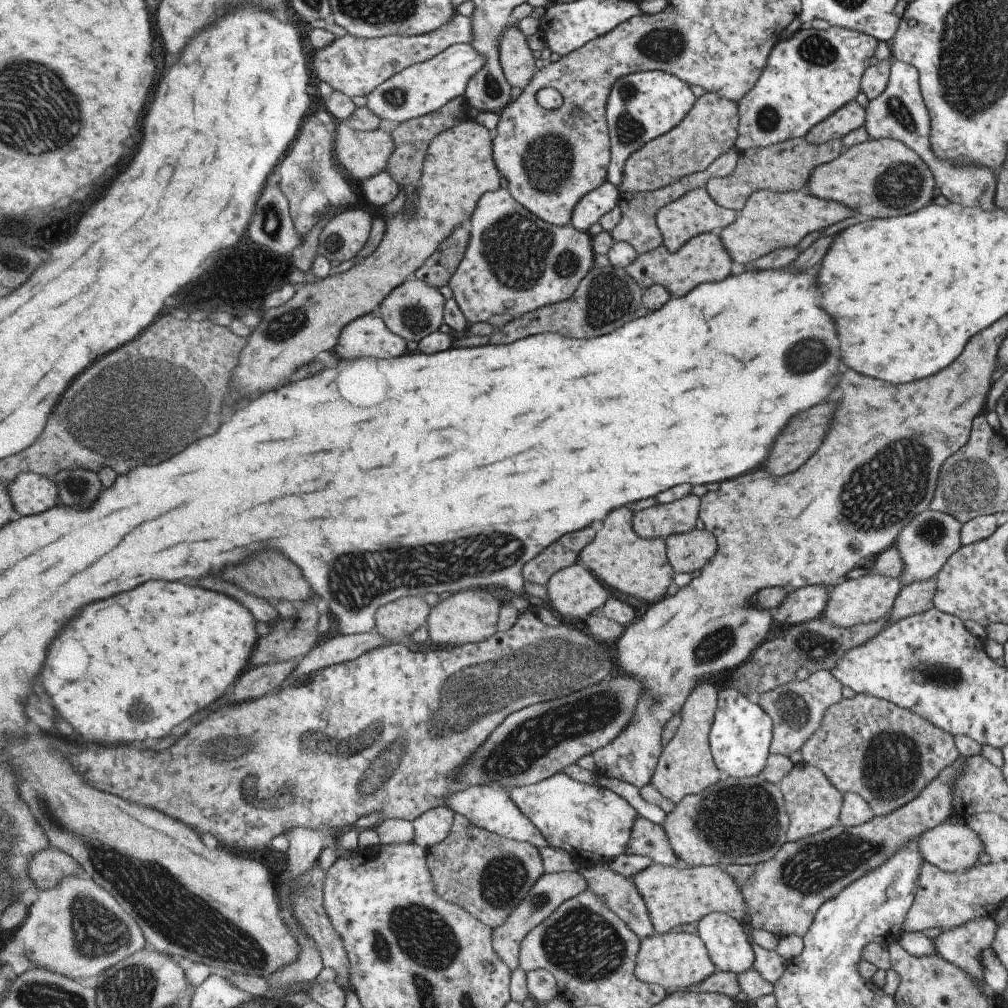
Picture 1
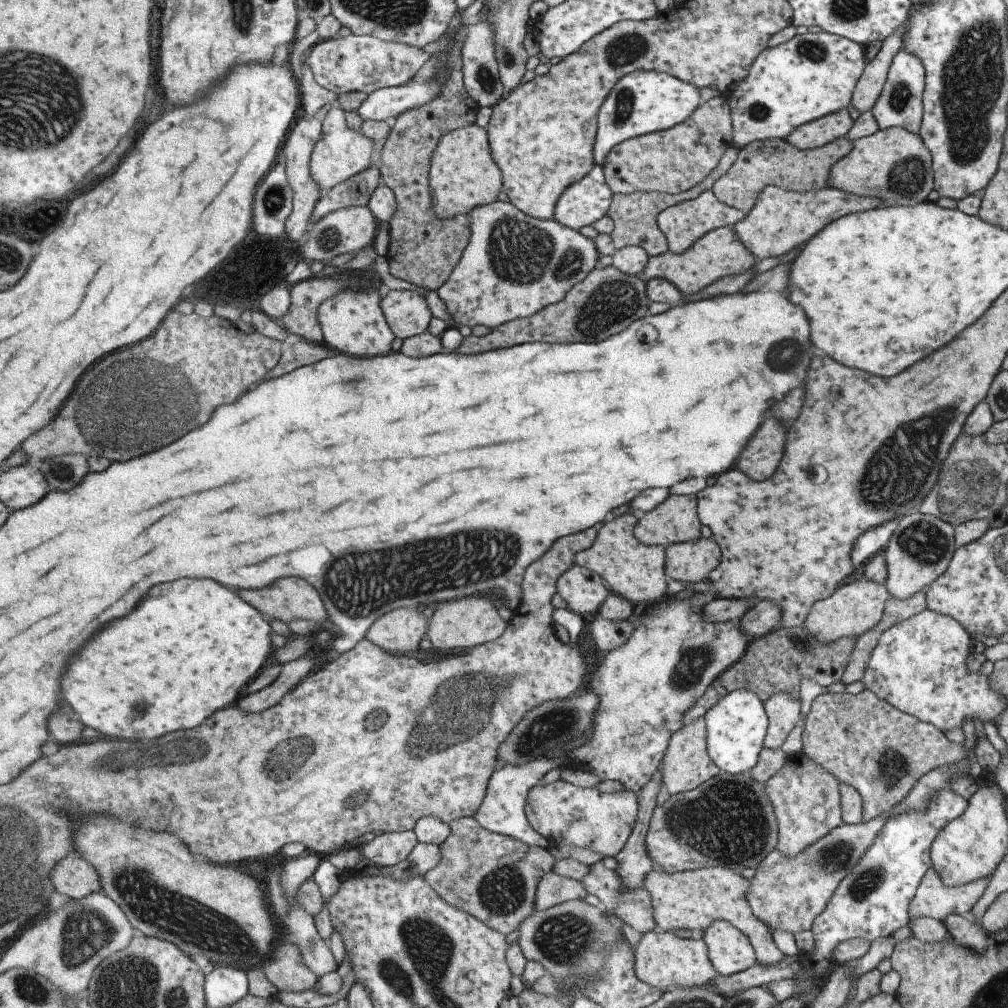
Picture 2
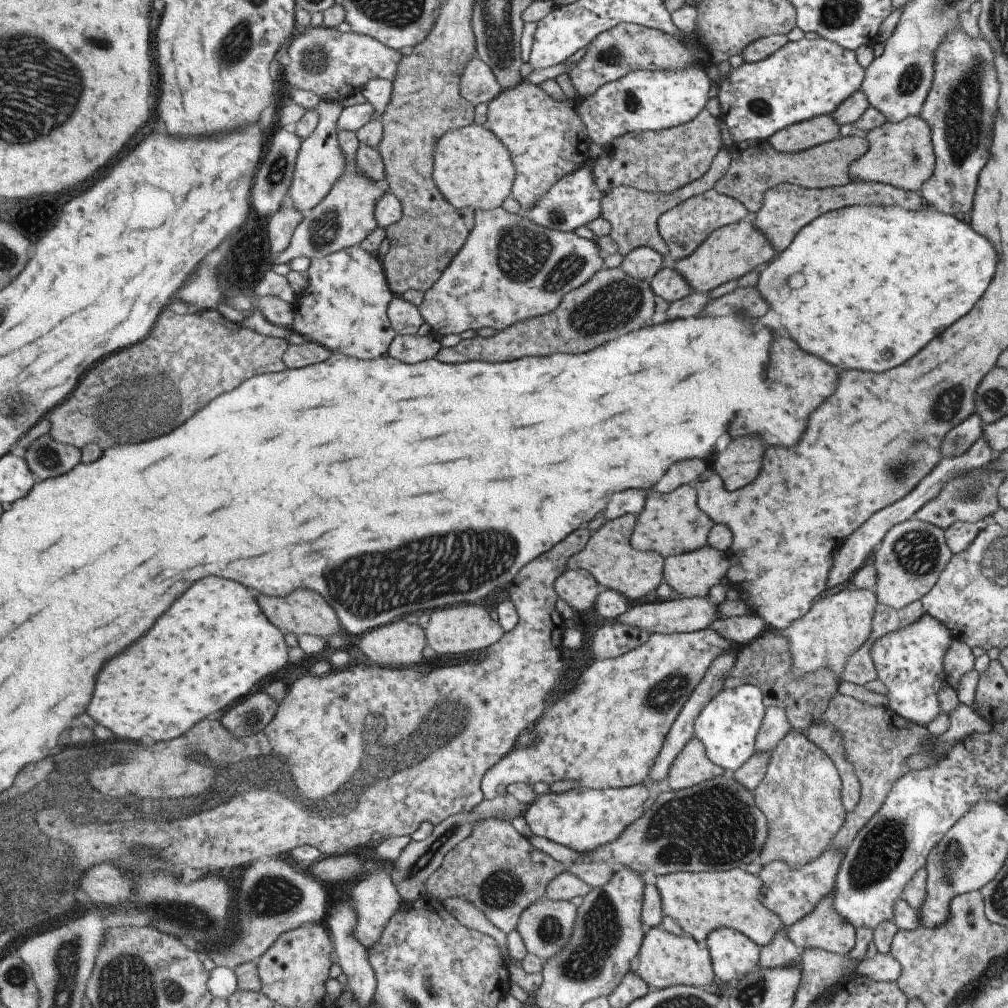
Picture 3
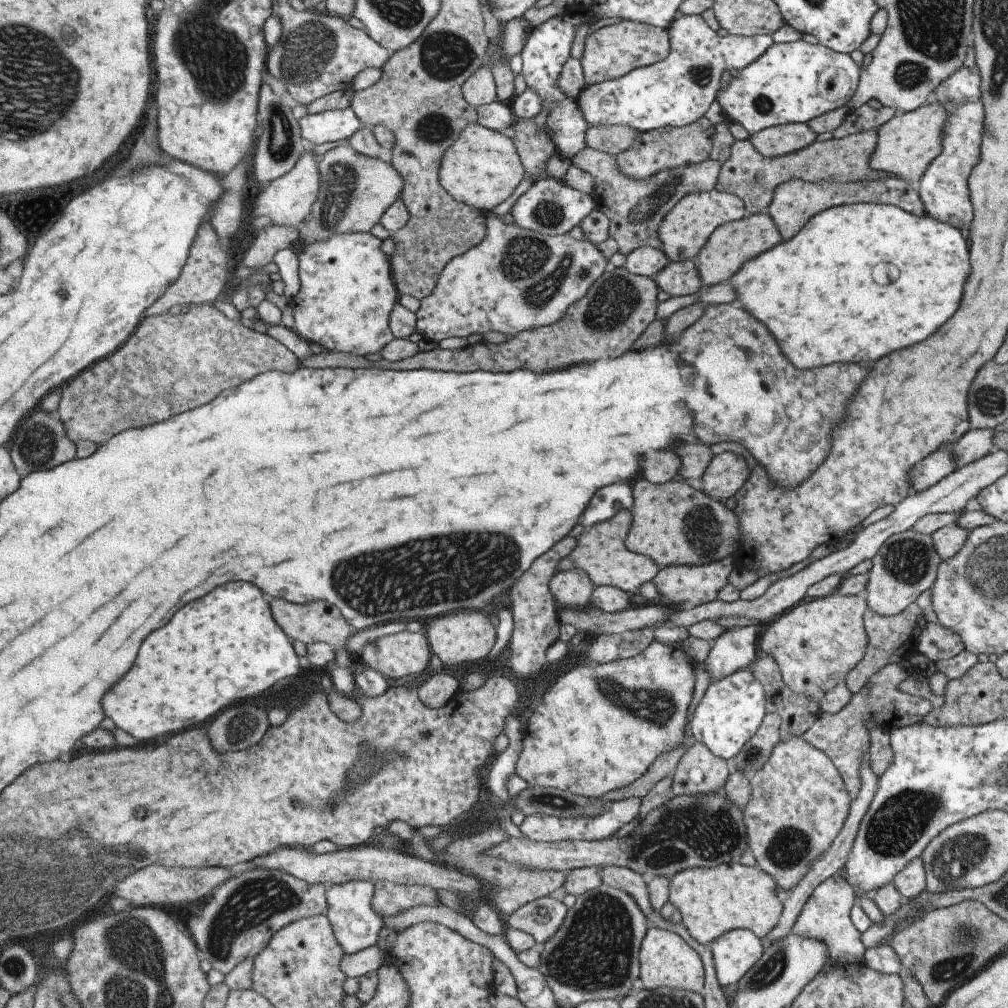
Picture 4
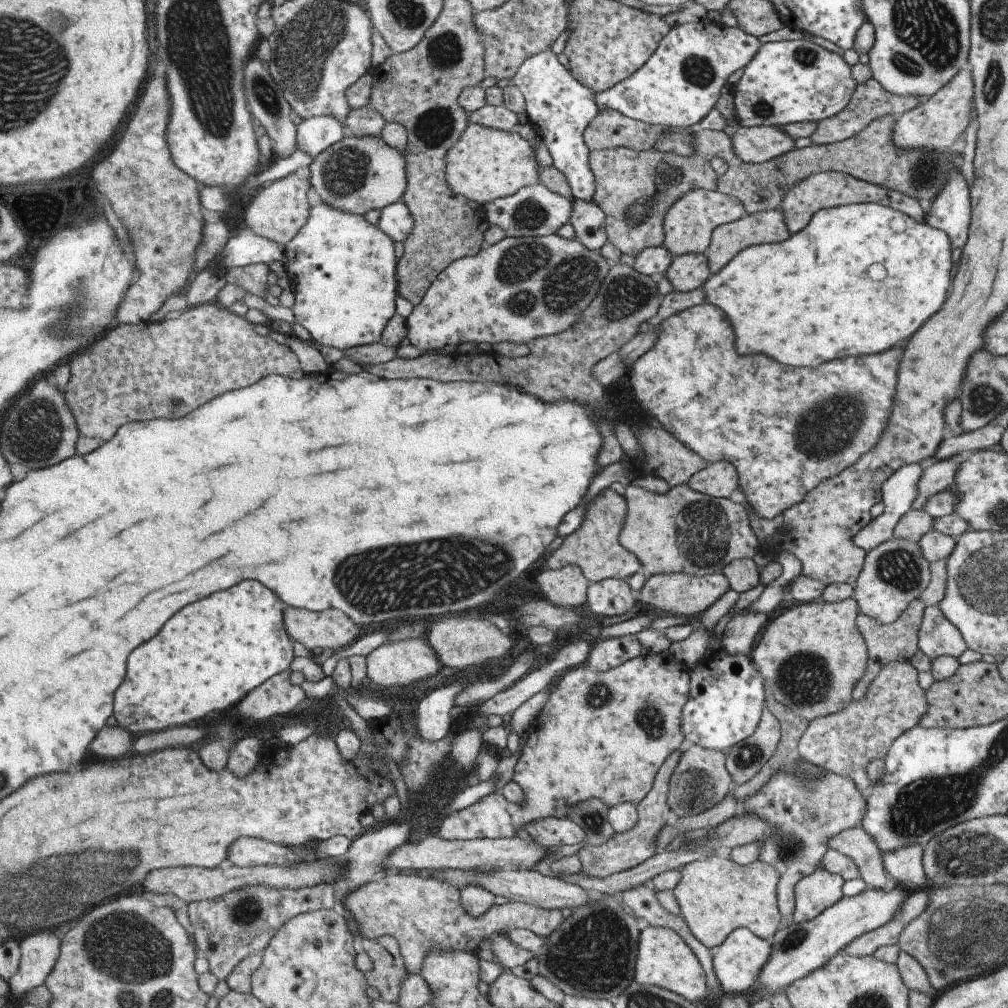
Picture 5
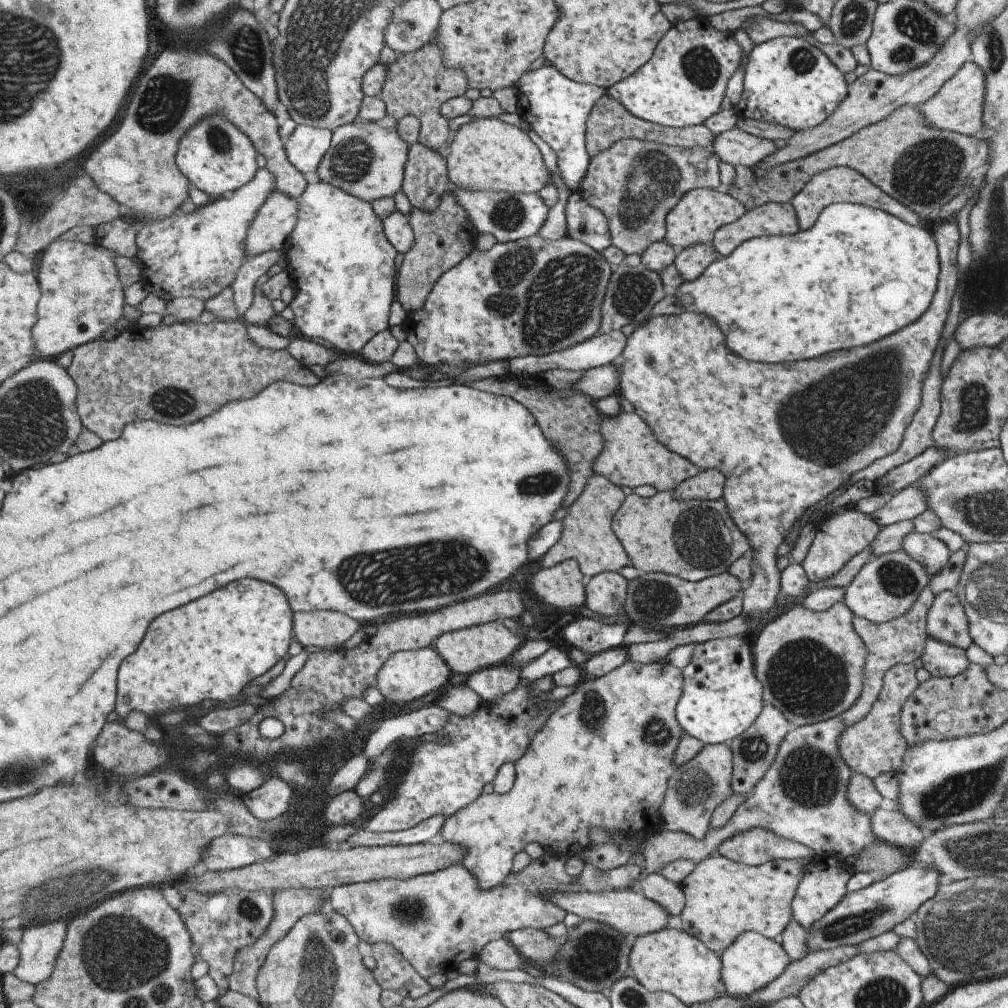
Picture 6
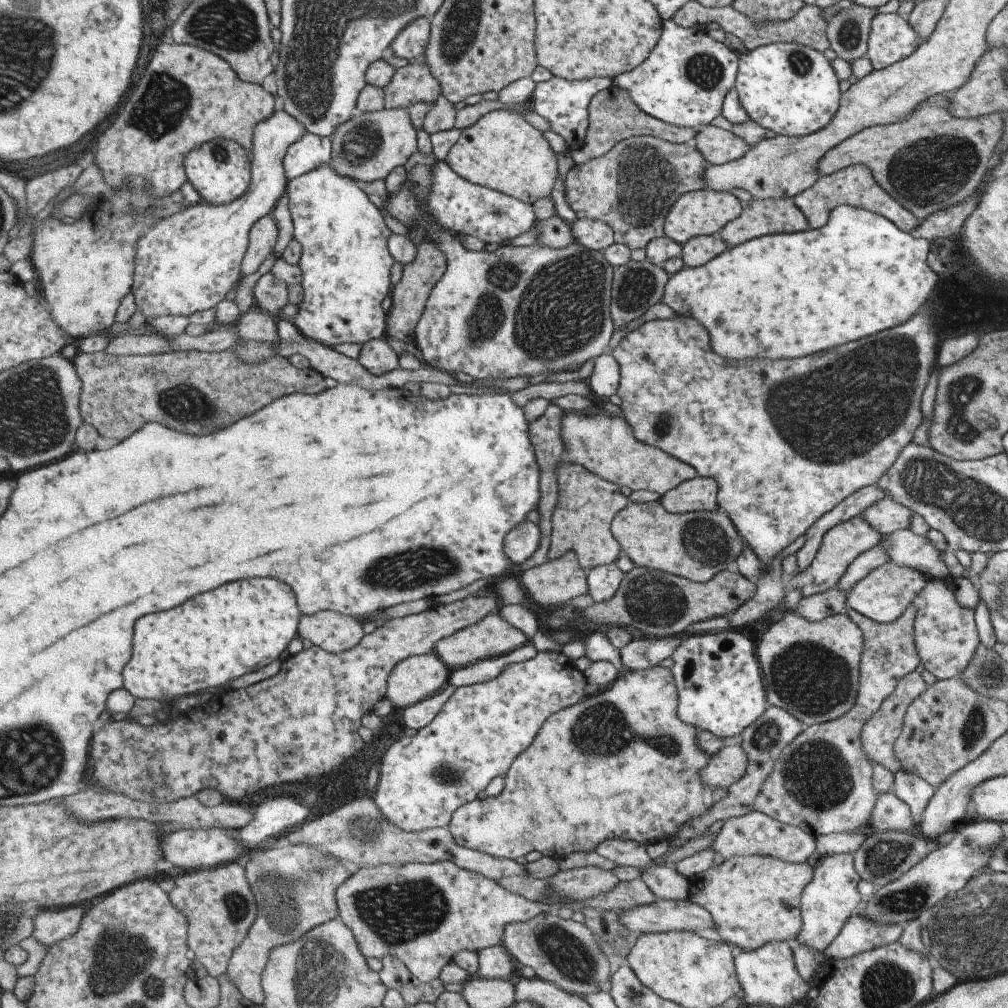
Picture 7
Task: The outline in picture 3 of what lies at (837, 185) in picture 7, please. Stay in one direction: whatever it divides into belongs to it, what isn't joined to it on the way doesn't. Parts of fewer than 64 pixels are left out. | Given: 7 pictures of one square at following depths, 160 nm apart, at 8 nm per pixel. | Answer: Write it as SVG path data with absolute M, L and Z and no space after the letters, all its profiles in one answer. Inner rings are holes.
M849 181L844 185L823 187L822 189L781 183L765 191L761 206L750 218L754 227L757 227L758 231L766 236L774 250L780 253L789 246L800 228L807 225L816 216L851 205L897 205L905 210L914 211L925 205L925 202L918 192L904 191L902 188L873 181Z

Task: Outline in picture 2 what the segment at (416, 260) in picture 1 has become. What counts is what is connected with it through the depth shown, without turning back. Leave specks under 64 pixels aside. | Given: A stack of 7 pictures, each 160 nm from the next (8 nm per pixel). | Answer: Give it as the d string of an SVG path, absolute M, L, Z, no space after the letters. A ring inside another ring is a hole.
M473 124L453 132L449 132L438 145L433 154L432 169L430 172L430 189L434 198L434 209L441 220L459 215L468 215L483 204L492 204L499 198L499 192L504 191L504 173L497 165L492 154L492 142L489 132L477 124ZM371 264L363 271L353 271L346 275L338 275L328 278L312 277L310 280L299 282L291 289L292 304L289 312L283 316L281 323L287 329L287 332L293 339L303 339L311 343L323 343L325 340L325 332L321 328L321 304L325 304L327 300L331 300L333 296L339 296L343 292L349 290L373 290L373 288L385 289L382 281L378 277L374 266Z

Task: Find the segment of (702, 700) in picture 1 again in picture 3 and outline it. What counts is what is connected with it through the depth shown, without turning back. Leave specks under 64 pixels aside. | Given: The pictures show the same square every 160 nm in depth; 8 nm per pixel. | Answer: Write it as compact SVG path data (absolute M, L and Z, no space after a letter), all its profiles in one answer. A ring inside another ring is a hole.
M694 736L683 745L673 759L668 770L667 782L671 791L680 791L723 774L725 770L707 758L703 744Z

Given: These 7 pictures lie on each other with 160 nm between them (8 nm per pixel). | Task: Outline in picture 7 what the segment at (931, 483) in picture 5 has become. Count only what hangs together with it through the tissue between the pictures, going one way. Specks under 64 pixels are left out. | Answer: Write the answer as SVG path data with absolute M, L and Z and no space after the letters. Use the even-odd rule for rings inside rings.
M884 496L879 501L863 510L860 517L872 530L879 535L889 535L897 530L908 529L913 512L897 505L893 500Z

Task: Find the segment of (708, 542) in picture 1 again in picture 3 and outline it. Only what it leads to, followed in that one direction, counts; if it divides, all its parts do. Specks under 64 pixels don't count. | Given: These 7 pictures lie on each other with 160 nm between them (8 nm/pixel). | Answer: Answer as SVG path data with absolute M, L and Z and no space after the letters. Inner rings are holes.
M705 545L688 553L665 557L664 581L679 596L703 599L711 586L723 582L728 568L726 552Z

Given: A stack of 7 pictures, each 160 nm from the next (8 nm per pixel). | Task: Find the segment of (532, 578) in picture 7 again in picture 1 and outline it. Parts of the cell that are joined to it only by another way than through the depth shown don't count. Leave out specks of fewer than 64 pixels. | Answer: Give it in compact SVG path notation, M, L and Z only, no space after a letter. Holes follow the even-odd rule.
M580 562L557 572L547 590L552 610L561 618L586 620L608 601L605 586Z

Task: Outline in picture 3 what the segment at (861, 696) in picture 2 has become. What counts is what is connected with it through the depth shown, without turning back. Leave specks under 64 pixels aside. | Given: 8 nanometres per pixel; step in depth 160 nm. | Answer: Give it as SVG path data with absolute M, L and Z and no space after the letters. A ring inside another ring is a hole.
M835 693L821 713L820 723L836 726L842 736L846 761L853 767L860 784L859 802L853 810L845 813L843 824L830 840L829 848L845 850L859 829L879 810L884 803L890 786L909 768L903 759L910 754L924 752L928 730L898 717L889 707L867 706L858 700Z

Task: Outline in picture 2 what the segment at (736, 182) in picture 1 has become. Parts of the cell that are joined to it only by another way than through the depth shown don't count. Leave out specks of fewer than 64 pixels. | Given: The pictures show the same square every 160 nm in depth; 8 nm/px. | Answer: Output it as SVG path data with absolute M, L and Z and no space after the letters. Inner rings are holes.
M839 138L813 149L800 150L793 148L784 139L767 139L752 141L737 152L737 159L724 176L713 182L713 196L725 204L744 214L755 203L757 194L765 186L773 185L785 191L807 192L827 187L827 176L833 164L843 158L851 150L852 144L847 139Z

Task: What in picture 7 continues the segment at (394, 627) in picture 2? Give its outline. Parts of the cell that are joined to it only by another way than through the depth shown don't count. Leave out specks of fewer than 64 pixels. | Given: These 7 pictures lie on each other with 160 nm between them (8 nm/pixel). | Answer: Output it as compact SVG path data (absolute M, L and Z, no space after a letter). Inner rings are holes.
M437 654L411 656L393 668L388 695L393 706L404 710L437 695L449 681L449 668Z

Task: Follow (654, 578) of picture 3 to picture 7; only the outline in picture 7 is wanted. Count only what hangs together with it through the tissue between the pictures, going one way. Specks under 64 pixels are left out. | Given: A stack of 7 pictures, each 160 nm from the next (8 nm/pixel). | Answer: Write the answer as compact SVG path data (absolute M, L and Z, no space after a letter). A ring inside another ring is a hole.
M570 459L561 464L559 474L559 504L553 514L552 536L549 560L557 560L567 552L574 551L580 557L581 567L587 571L593 567L613 562L619 554L619 544L610 532L610 523L623 506L627 506L625 496L621 496L614 483L591 472Z

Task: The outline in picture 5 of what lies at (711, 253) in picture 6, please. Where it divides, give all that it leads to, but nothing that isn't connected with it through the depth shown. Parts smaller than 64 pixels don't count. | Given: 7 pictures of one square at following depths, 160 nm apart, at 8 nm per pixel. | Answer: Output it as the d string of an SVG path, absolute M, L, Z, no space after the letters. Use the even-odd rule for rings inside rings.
M687 253L673 257L664 275L673 290L685 292L701 288L711 274L704 253Z

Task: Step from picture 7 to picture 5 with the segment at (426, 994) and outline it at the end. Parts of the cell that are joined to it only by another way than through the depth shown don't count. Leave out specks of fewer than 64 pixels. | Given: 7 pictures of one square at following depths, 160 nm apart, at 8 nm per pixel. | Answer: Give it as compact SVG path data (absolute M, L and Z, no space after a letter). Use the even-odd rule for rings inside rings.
M385 935L378 939L362 939L363 950L373 959L373 970L364 972L369 986L374 986L385 1002L398 1002L402 984L410 972L406 967L399 941Z

